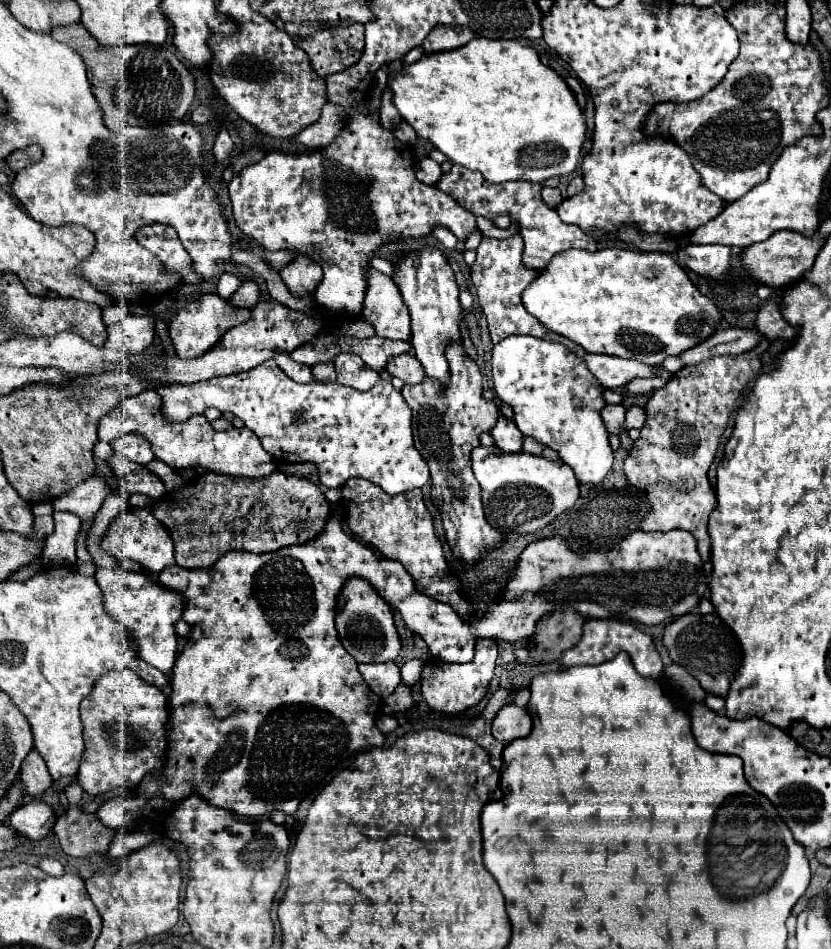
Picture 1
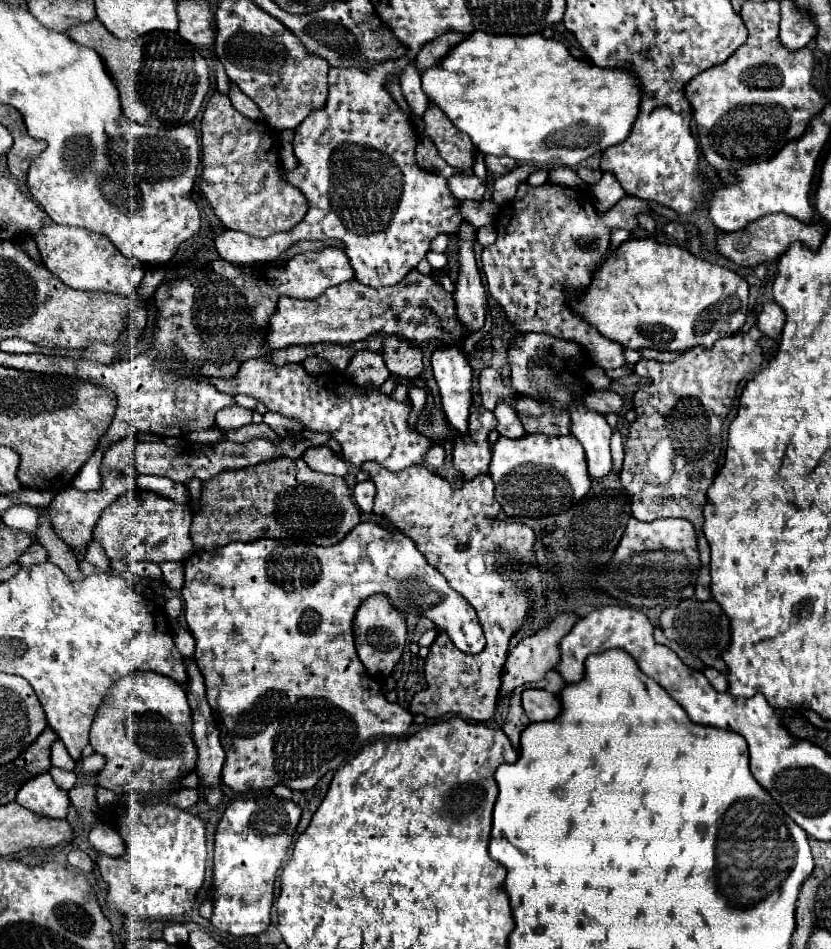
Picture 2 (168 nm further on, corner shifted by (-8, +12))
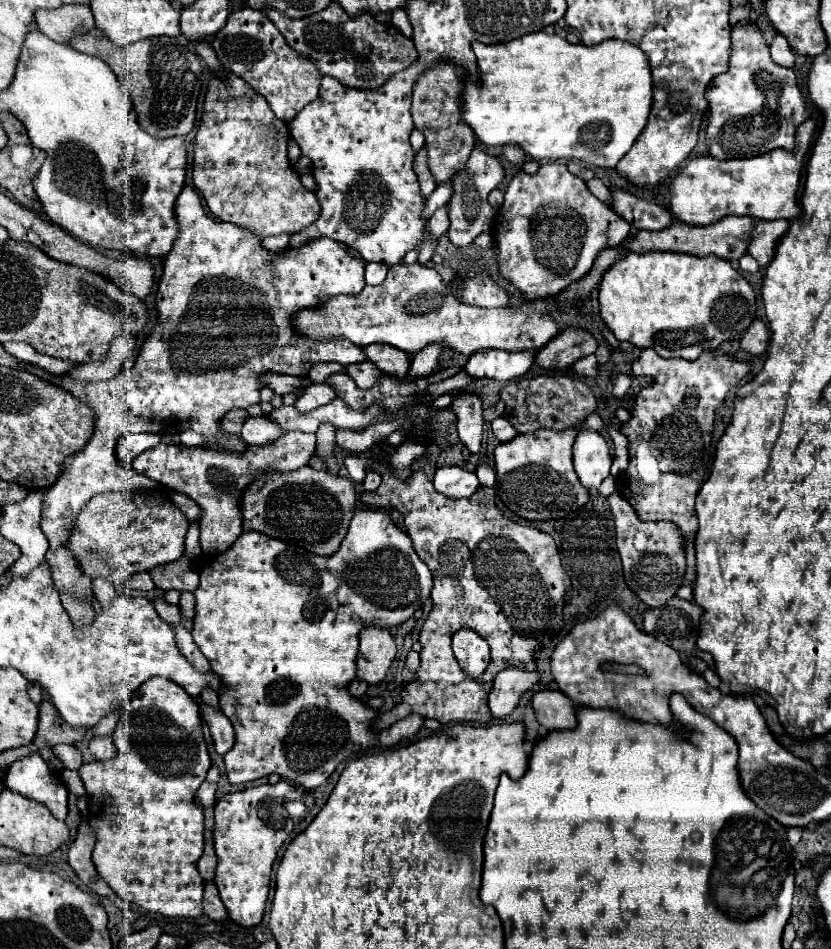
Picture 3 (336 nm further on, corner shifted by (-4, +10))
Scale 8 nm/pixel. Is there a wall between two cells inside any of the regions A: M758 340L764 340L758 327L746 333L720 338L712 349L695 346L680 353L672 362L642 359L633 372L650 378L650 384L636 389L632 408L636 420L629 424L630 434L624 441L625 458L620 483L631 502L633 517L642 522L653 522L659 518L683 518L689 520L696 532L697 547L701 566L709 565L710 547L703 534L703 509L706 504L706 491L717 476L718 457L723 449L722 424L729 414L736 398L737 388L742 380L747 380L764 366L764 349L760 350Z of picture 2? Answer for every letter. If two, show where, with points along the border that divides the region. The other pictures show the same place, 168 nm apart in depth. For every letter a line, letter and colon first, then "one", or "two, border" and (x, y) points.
A: one

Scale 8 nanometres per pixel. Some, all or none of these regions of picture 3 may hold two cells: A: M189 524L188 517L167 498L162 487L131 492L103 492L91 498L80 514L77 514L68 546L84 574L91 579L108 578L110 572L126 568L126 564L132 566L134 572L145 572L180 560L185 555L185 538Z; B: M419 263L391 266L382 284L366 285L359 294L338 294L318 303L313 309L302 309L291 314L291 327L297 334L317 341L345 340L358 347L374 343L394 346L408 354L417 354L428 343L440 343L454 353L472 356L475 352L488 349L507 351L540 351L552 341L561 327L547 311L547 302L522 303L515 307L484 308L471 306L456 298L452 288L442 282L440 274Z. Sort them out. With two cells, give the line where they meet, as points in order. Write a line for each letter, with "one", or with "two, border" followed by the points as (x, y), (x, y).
A: one
B: one

